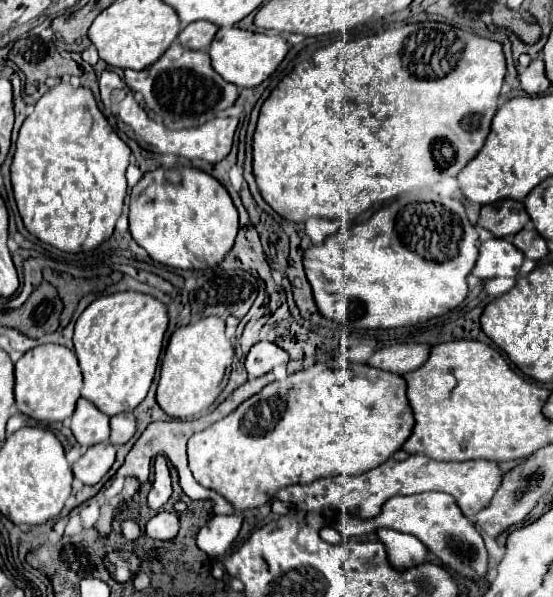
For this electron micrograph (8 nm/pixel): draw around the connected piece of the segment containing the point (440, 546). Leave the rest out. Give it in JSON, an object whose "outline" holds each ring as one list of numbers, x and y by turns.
{"outline":[[417,493,417,495,407,495,407,497,403,497,403,495,391,497,383,505,381,513,373,519,360,519,347,513,346,515,345,513,340,514,334,528,339,529,343,537,375,533,381,527,395,529,401,533,411,533,421,543,427,545,427,549,433,557,437,557,445,567,461,573,463,577,479,579,479,577,487,575,489,555,485,549,485,543,483,543,479,531,463,517,461,509,453,501,453,497,449,497,449,493]]}

